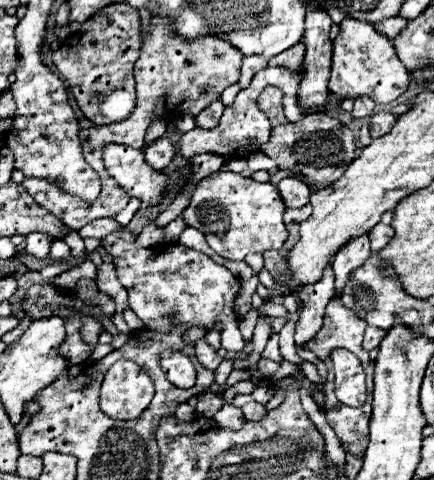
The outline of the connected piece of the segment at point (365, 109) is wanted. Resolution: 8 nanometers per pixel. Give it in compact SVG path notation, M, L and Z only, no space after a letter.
M360 98L360 100L354 100L354 110L350 112L352 116L372 116L374 114L374 106L372 100L368 98Z

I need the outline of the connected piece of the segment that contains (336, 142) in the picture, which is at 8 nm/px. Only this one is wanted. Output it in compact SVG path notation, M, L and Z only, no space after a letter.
M268 86L262 90L262 94L258 96L258 106L272 122L272 136L260 150L268 158L272 158L280 170L298 172L300 176L304 176L310 188L322 190L328 184L334 184L344 174L344 168L348 168L348 164L354 160L356 154L354 132L342 126L336 118L328 116L326 112L308 114L296 124L288 122L282 110L282 92L276 86Z

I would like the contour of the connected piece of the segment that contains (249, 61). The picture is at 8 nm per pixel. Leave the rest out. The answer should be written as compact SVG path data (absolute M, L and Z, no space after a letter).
M244 56L244 62L242 62L242 74L240 74L240 88L246 88L250 84L250 80L254 78L254 74L258 70L264 70L268 66L268 60L260 58L260 56Z

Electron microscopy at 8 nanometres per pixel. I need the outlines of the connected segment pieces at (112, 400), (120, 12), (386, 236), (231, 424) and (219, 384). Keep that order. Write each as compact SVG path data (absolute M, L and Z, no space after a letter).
M118 360L106 374L100 394L100 408L118 420L138 418L155 394L150 376L132 360Z
M110 4L102 12L94 14L90 20L90 30L88 32L78 32L78 42L70 44L68 40L62 42L56 52L52 52L52 62L58 68L58 72L64 76L72 96L76 98L78 108L82 114L94 122L94 124L112 124L112 122L122 122L126 120L134 106L136 106L136 88L134 88L134 76L132 68L134 62L138 60L140 54L140 16L138 10L128 6L128 4Z
M376 224L370 232L368 232L368 238L370 238L370 246L372 246L372 250L374 252L378 252L378 250L382 250L388 242L390 242L390 238L394 236L394 228L392 226L386 226L386 224Z
M226 404L220 408L220 412L214 416L214 420L220 424L220 428L228 428L228 430L236 430L242 428L242 424L246 422L244 412L232 404Z
M224 360L218 368L216 368L216 394L224 394L226 390L226 380L228 380L228 374L234 370L234 362L232 360Z

